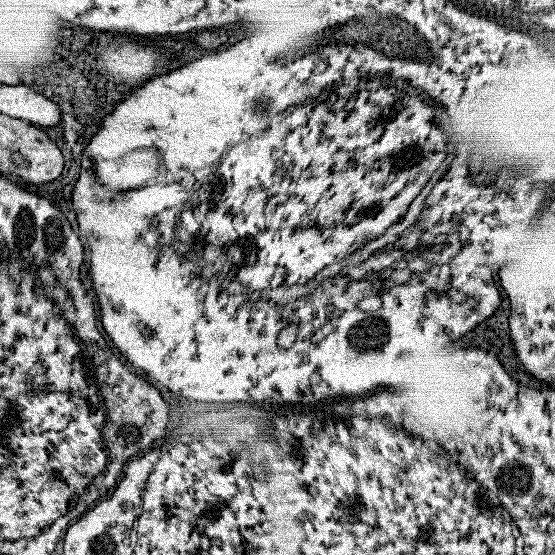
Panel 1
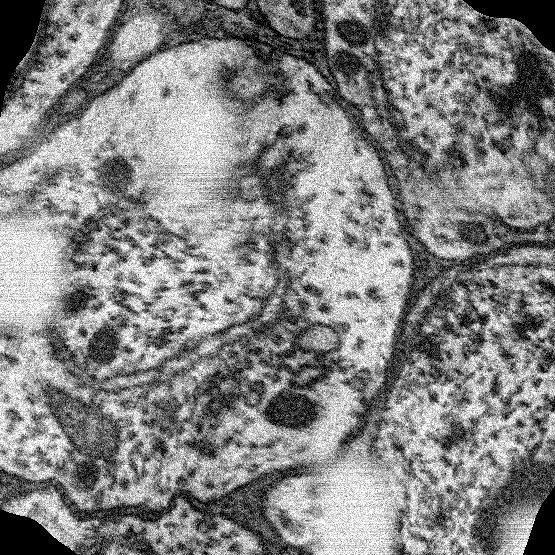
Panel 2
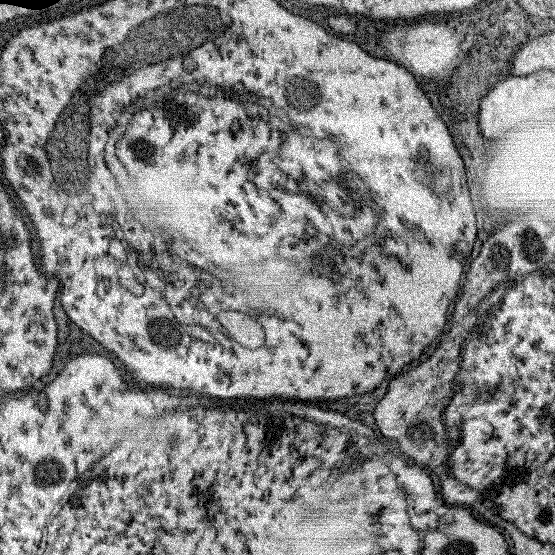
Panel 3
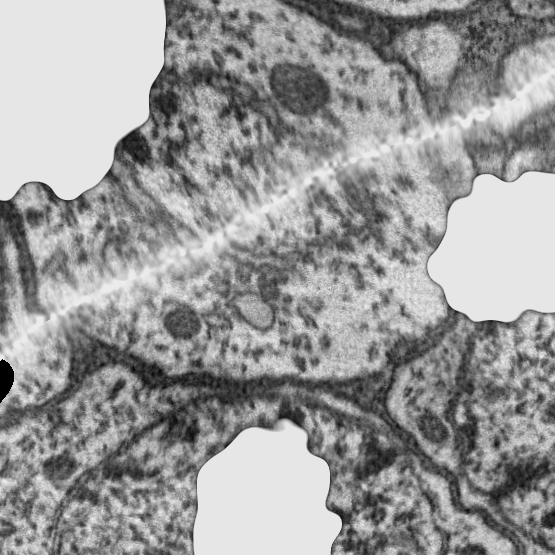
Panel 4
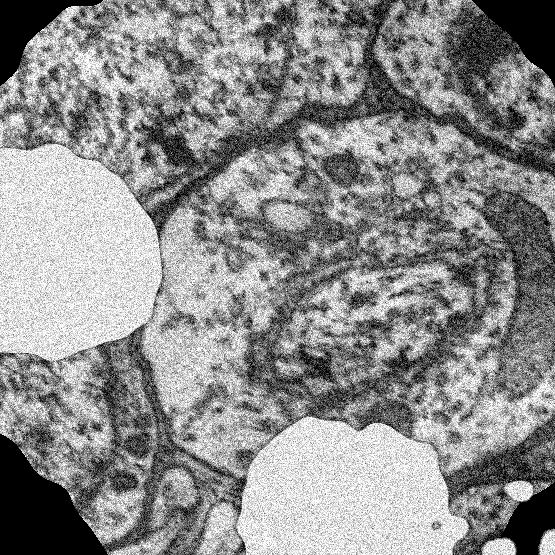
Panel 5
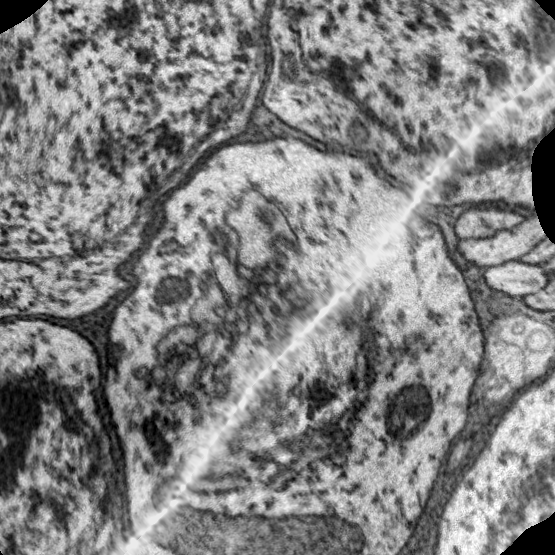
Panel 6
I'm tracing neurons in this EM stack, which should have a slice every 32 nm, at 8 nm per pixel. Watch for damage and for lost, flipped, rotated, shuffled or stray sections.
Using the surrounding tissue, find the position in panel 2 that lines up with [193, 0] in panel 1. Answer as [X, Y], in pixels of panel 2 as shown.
[47, 72]

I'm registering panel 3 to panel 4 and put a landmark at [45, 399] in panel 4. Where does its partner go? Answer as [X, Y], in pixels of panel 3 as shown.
[31, 382]

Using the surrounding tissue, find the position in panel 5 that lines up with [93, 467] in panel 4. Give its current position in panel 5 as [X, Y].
[296, 5]

